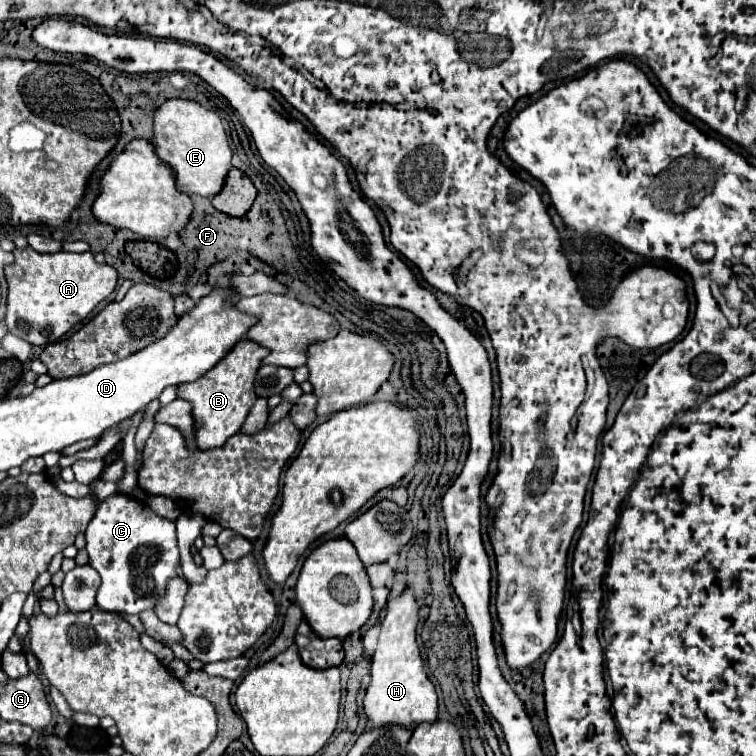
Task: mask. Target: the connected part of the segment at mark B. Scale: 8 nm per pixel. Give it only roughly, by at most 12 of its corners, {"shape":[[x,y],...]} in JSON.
{"shape":[[242,339],[210,371],[178,385],[196,447],[222,447],[246,421],[268,355]]}

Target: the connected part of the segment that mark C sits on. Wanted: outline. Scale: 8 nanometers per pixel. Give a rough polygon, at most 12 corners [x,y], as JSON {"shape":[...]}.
{"shape":[[110,495],[86,529],[102,611],[154,609],[180,575],[174,521]]}

